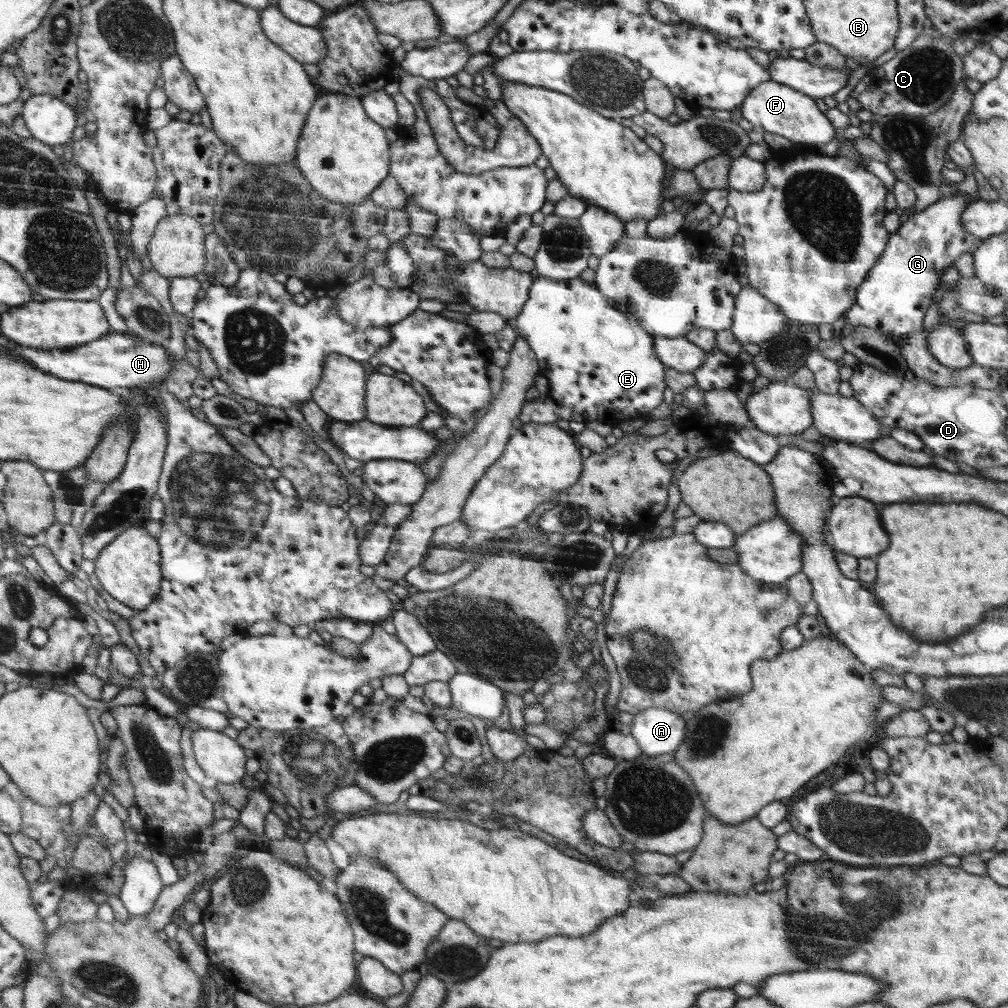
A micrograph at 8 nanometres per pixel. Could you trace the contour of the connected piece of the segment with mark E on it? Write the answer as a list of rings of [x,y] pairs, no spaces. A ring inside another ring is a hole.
[[[538,277],[533,282],[532,291],[529,293],[529,300],[525,302],[525,308],[518,313],[516,317],[517,327],[516,332],[519,336],[526,339],[529,345],[532,347],[534,354],[537,357],[538,366],[541,367],[539,371],[540,376],[548,379],[550,383],[550,392],[548,392],[548,398],[527,401],[525,406],[522,406],[521,414],[518,414],[518,419],[522,423],[535,423],[535,424],[556,424],[559,418],[563,418],[566,421],[581,421],[587,423],[589,421],[609,422],[612,427],[618,427],[618,425],[624,420],[634,421],[640,416],[646,416],[648,412],[652,412],[654,408],[658,408],[664,400],[664,388],[666,388],[666,382],[664,381],[664,370],[666,370],[665,363],[663,363],[656,350],[654,350],[654,336],[646,331],[644,327],[637,321],[634,315],[620,312],[616,306],[614,306],[612,300],[606,298],[604,294],[598,291],[598,288],[592,283],[583,281],[582,279],[569,279],[564,281],[554,281],[545,277]]]

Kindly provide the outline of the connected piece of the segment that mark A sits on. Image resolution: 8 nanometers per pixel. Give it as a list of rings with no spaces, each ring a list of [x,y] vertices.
[[[654,707],[634,715],[631,735],[648,756],[666,754],[682,744],[686,722],[681,713]]]

